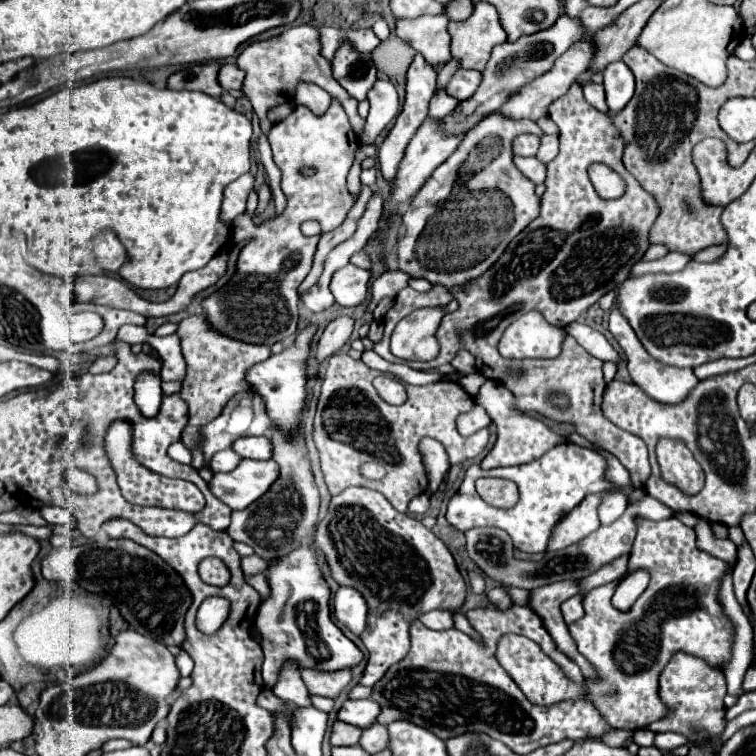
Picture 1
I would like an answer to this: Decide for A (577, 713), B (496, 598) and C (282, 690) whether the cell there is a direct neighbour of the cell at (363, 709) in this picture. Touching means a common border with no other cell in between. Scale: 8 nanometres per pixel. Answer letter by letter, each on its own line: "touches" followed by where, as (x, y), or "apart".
A: touches (379, 706)
B: apart
C: apart

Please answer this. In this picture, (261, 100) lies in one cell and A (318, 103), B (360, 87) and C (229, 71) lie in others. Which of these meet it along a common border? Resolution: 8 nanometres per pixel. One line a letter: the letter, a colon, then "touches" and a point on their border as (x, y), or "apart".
A: touches (313, 84)
B: touches (340, 84)
C: touches (244, 75)

